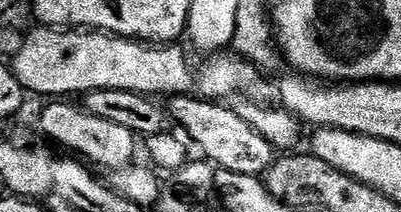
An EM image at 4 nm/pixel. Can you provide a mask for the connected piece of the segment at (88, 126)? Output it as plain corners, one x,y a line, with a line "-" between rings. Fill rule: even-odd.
55,99
43,109
43,114
39,117
39,125
43,128
43,133
47,137
52,137
56,141
56,146
64,145
67,149
76,149
80,153
80,158
86,159
92,166
100,165
103,169
111,169
110,171
118,171
134,162
135,157
135,141
136,134
129,131
129,127
121,127
118,123
109,123
109,119
101,119
97,115
87,112
86,109
78,104
70,105
70,100

